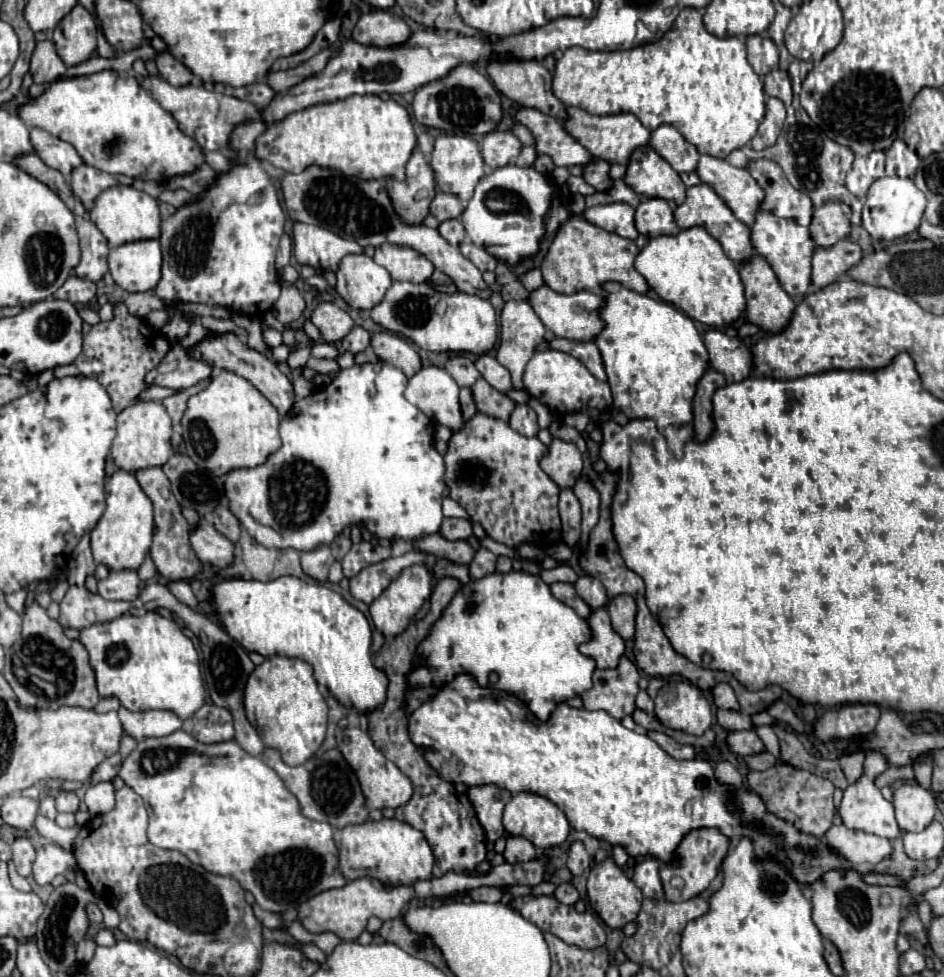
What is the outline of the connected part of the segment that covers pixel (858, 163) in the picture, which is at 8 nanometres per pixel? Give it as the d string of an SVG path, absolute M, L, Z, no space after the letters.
M872 151L866 157L856 157L852 169L846 175L846 187L858 199L864 199L870 185L884 177L884 153Z

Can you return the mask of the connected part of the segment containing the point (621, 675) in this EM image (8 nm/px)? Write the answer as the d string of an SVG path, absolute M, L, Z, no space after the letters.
M620 659L614 669L596 669L592 689L580 695L584 709L602 709L614 719L632 715L636 709L634 699L640 691L638 679L640 673L630 659Z

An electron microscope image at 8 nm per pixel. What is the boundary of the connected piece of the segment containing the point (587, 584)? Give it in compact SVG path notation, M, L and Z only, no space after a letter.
M582 575L582 577L574 583L574 587L576 587L578 597L580 597L586 605L590 605L592 609L604 607L604 605L608 603L608 597L606 597L604 587L600 585L600 581L596 581L596 579L590 577L590 575Z

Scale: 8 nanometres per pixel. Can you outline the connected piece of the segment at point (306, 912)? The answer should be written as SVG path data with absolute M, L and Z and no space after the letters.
M364 877L346 883L340 889L328 889L306 903L300 905L298 909L298 919L310 933L334 933L342 941L356 941L356 937L366 929L366 921L370 917L378 917L382 921L386 919L396 919L402 915L404 905L408 905L416 897L414 887L410 885L398 885L398 887L386 887L384 883Z

